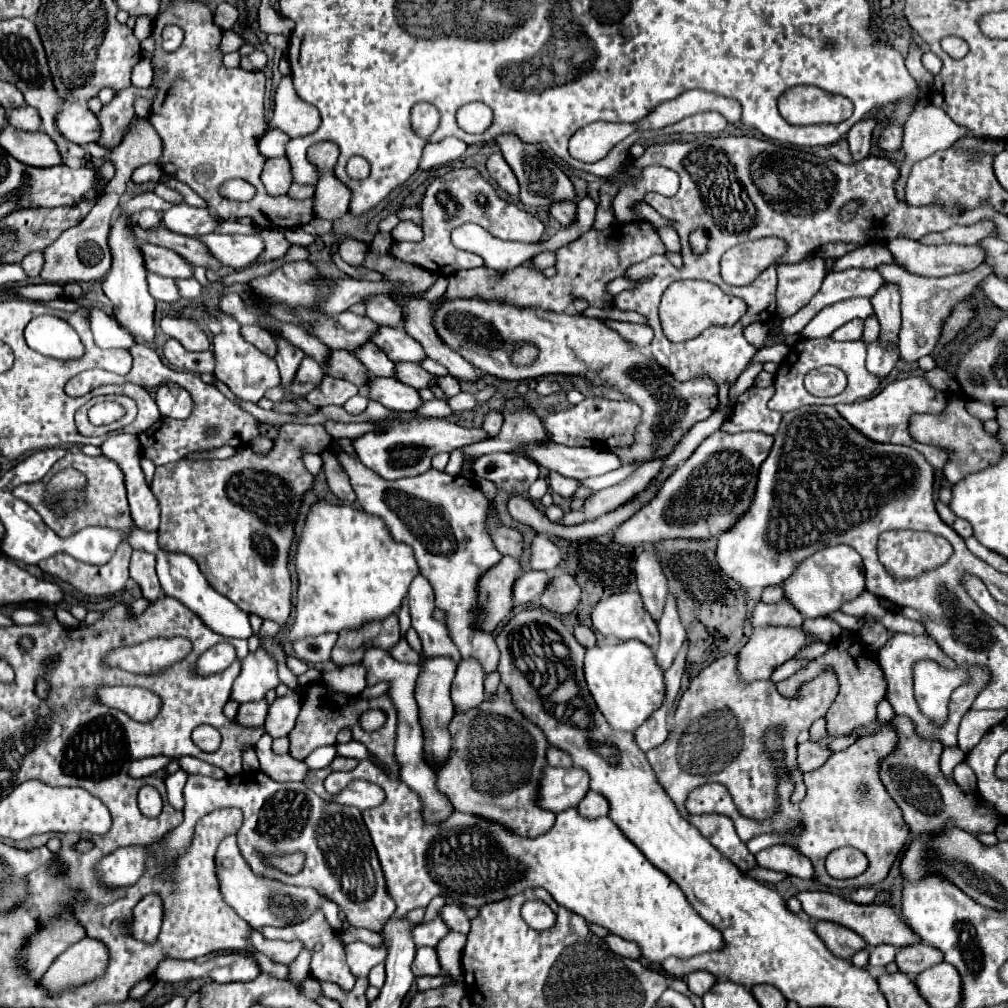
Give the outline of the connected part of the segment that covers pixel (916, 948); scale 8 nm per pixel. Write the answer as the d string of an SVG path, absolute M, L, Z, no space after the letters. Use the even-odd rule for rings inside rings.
M916 942L916 944L910 944L910 946L898 948L894 962L898 964L900 972L914 976L914 974L918 974L918 972L942 962L942 960L944 960L944 956L938 948Z

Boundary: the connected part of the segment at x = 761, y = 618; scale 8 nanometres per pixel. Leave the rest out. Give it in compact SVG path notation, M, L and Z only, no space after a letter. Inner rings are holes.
M782 600L780 604L762 604L758 602L752 610L750 624L752 628L762 628L762 626L784 626L784 628L800 628L804 622L804 616L788 602Z

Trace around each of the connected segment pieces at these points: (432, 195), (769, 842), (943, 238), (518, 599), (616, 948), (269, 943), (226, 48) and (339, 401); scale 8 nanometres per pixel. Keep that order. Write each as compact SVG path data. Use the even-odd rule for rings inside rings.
M458 168L436 178L432 184L428 184L420 202L420 210L424 238L420 242L394 242L390 248L390 256L416 266L428 266L428 262L434 262L438 268L450 268L452 272L482 266L480 256L458 250L450 240L452 230L466 222L474 222L486 228L500 240L540 242L544 234L544 224L534 214L518 208L514 202L502 200L494 186L484 176L480 176L476 168Z
M756 836L756 838L752 838L746 846L748 846L748 850L752 852L752 854L756 854L756 852L760 852L760 850L764 850L764 848L768 848L768 846L774 846L774 844L780 844L784 838L782 836Z
M978 222L972 226L952 226L946 232L926 234L920 244L978 244L982 238L992 236L992 222Z
M524 572L518 576L514 582L514 604L528 604L536 600L548 584L548 574L546 572Z
M608 934L604 936L604 942L606 946L618 954L618 956L624 956L624 958L630 958L630 960L640 960L640 948L634 944L634 942L628 942L624 938L618 938L616 934Z
M258 930L252 932L250 940L252 940L252 944L258 952L266 954L272 962L280 962L280 964L286 964L286 966L290 966L298 958L300 950L304 950L304 944L298 942L298 940L294 940L294 942L266 940Z
M224 32L224 36L222 36L222 42L220 42L220 52L222 54L226 54L226 52L234 52L234 50L238 50L240 46L244 44L244 40L238 36L238 34L234 34L234 32Z
M324 376L324 380L320 382L320 386L306 394L306 400L310 404L314 404L316 408L330 406L330 404L344 406L356 394L358 394L358 386L356 384L350 384L348 380Z

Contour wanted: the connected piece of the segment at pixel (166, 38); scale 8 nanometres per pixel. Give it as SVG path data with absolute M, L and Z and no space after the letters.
M168 24L162 30L162 50L164 52L174 52L184 40L184 33L180 26Z

